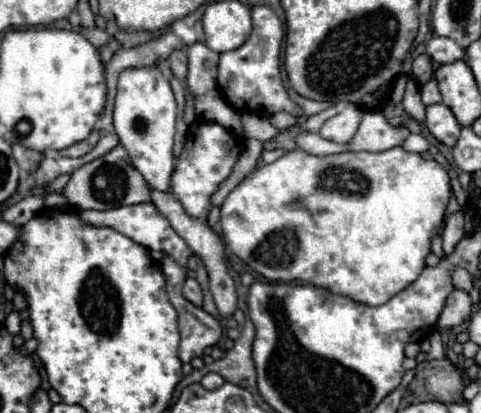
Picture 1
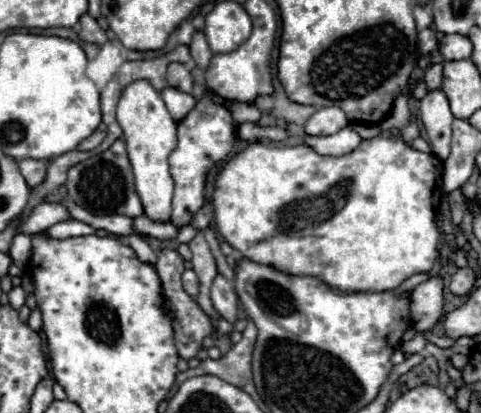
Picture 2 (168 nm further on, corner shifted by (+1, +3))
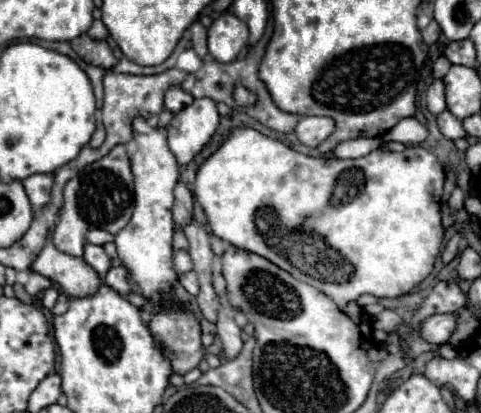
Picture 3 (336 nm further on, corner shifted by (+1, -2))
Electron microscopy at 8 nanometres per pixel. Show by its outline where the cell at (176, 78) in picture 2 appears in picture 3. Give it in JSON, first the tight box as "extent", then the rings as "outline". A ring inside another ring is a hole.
{"extent":[164,86,194,112],"outline":[[[170,86],[170,88],[166,90],[166,94],[164,94],[164,106],[166,106],[168,110],[172,110],[172,112],[178,112],[178,110],[186,108],[192,100],[194,100],[194,98],[192,98],[186,90],[182,90],[180,86]]]}

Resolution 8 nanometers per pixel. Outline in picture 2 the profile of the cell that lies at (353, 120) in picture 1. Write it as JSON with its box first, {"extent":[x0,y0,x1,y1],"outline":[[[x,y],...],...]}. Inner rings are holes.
{"extent":[304,107,346,135],"outline":[[[322,107],[306,121],[304,131],[306,135],[334,135],[346,125],[346,113],[340,107]]]}

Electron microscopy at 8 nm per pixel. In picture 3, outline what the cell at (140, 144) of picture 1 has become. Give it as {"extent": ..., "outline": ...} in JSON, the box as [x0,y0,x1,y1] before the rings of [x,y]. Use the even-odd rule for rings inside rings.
{"extent":[116,116,180,302],"outline":[[[134,116],[132,120],[132,136],[138,146],[136,154],[130,158],[132,174],[134,174],[134,198],[136,208],[126,224],[116,234],[118,256],[130,272],[130,282],[134,284],[134,292],[158,302],[170,286],[176,282],[176,272],[172,268],[172,206],[174,206],[174,188],[180,182],[180,166],[174,154],[168,148],[166,128],[160,128],[156,120]]]}

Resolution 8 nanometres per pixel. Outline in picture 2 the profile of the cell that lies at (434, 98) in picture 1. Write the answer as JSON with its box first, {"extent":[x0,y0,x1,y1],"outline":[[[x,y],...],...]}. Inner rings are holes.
{"extent":[424,63,444,91],"outline":[[[434,63],[434,65],[430,65],[430,67],[426,69],[424,79],[426,79],[426,85],[428,85],[430,91],[440,87],[440,83],[442,83],[442,67],[444,67],[442,63]]]}

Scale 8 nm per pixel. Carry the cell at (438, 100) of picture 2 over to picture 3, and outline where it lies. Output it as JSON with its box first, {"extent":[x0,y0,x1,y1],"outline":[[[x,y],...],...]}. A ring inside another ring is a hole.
{"extent":[426,80,446,116],"outline":[[[434,80],[432,86],[428,88],[428,92],[426,92],[426,106],[428,106],[428,112],[432,116],[438,116],[438,114],[442,114],[446,110],[442,80]]]}

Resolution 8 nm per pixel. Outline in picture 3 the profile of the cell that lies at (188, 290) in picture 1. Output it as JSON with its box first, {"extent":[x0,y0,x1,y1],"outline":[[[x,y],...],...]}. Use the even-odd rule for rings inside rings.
{"extent":[178,272,198,296],"outline":[[[186,272],[186,274],[182,274],[178,282],[180,282],[192,296],[198,294],[198,278],[196,278],[194,272]]]}

